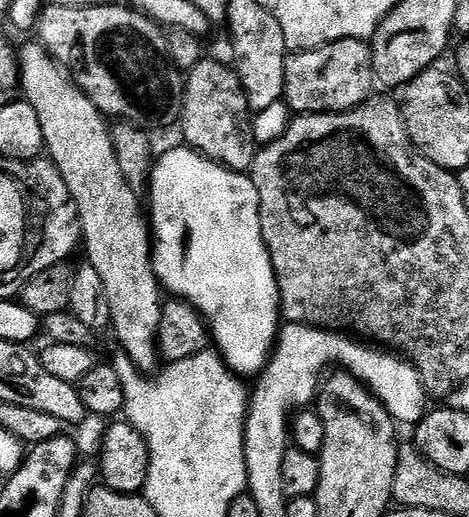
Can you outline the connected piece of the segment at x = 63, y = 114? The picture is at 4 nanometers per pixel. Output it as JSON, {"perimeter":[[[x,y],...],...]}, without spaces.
{"perimeter":[[[21,44],[18,56],[23,100],[28,101],[30,107],[34,107],[34,115],[38,115],[38,123],[42,127],[47,156],[58,167],[62,179],[66,179],[66,187],[76,204],[76,214],[80,216],[82,253],[88,256],[85,257],[87,264],[92,265],[102,278],[111,332],[116,332],[116,337],[120,340],[119,348],[135,363],[137,369],[155,370],[156,361],[158,362],[157,333],[162,308],[162,286],[152,270],[150,225],[146,220],[145,210],[144,213],[140,210],[141,198],[134,191],[130,191],[130,183],[126,183],[122,170],[118,167],[118,155],[114,155],[109,122],[43,45]]]}

